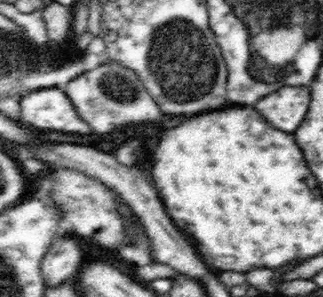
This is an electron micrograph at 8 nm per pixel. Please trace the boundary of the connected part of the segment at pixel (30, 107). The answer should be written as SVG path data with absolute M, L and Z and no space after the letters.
M57 87L26 92L19 99L25 125L35 129L53 129L65 133L93 133L78 115L67 94Z

